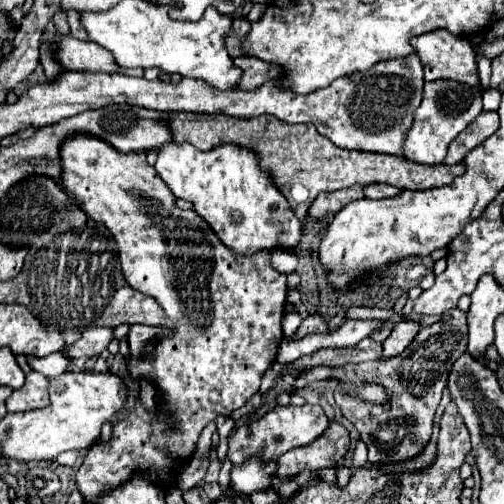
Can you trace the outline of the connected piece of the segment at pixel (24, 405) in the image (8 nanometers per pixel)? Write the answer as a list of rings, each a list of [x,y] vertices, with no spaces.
[[[29,372],[25,376],[25,384],[7,398],[9,412],[29,412],[35,408],[49,406],[47,394],[47,378],[39,372]]]

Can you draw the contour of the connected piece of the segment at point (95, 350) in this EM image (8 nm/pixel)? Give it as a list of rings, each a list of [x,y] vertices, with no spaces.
[[[101,326],[101,328],[89,328],[81,334],[81,338],[69,348],[67,356],[69,358],[89,358],[89,356],[99,356],[111,342],[115,340],[113,336],[113,330],[107,328],[107,326]]]

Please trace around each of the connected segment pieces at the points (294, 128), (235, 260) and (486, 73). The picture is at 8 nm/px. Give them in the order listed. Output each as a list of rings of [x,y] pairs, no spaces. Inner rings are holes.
[[[481,112],[449,146],[445,164],[439,166],[419,166],[415,162],[407,162],[403,156],[391,154],[371,154],[371,152],[349,152],[335,144],[329,138],[319,136],[315,126],[311,124],[285,124],[275,116],[257,116],[257,118],[231,118],[225,114],[171,114],[171,130],[175,142],[189,142],[199,150],[211,150],[225,142],[233,142],[239,146],[247,146],[259,154],[259,164],[271,172],[277,188],[289,200],[295,216],[305,220],[307,208],[319,192],[333,192],[351,186],[365,186],[373,182],[393,184],[401,190],[429,190],[439,188],[453,182],[455,176],[465,172],[465,166],[459,164],[463,158],[479,146],[485,138],[491,136],[499,128],[497,112]],[[455,164],[455,166],[447,166]]]
[[[73,134],[73,136],[67,136],[67,138],[63,140],[59,156],[61,156],[61,170],[63,170],[63,172],[61,172],[61,182],[63,182],[65,190],[79,202],[79,208],[81,208],[89,218],[93,218],[95,222],[105,224],[107,230],[109,230],[109,232],[113,234],[113,238],[117,240],[117,250],[119,250],[119,260],[121,260],[123,276],[125,276],[125,280],[129,282],[129,286],[133,286],[135,290],[139,290],[139,292],[143,292],[143,294],[147,294],[147,296],[153,296],[153,298],[159,302],[159,306],[165,310],[165,314],[175,322],[175,330],[153,328],[153,326],[139,326],[139,324],[135,324],[135,326],[131,326],[131,332],[129,332],[129,336],[127,336],[127,338],[129,338],[129,346],[131,346],[131,360],[127,362],[127,368],[129,368],[131,376],[133,376],[135,380],[139,380],[141,376],[145,376],[145,378],[149,378],[149,380],[157,386],[159,394],[161,394],[163,400],[165,400],[165,408],[171,410],[171,412],[175,414],[175,418],[177,418],[177,420],[175,420],[175,428],[173,428],[173,430],[167,428],[167,418],[165,418],[163,414],[155,412],[155,416],[149,416],[149,414],[145,412],[145,408],[143,408],[141,404],[137,404],[135,410],[133,410],[129,416],[125,416],[123,420],[119,420],[119,422],[113,426],[113,438],[111,438],[109,444],[97,444],[97,446],[93,446],[93,448],[89,450],[89,454],[85,456],[81,468],[79,468],[77,474],[75,474],[77,488],[79,488],[79,492],[83,494],[83,498],[85,498],[87,502],[93,502],[103,490],[115,488],[115,486],[127,482],[133,474],[139,474],[139,472],[141,472],[141,474],[149,476],[149,480],[155,482],[161,490],[167,492],[167,490],[171,488],[169,484],[175,480],[175,478],[171,478],[171,476],[177,474],[177,472],[173,470],[173,468],[175,468],[175,462],[173,462],[173,460],[187,460],[187,458],[191,458],[191,454],[193,454],[193,450],[195,450],[195,444],[197,444],[197,438],[199,438],[201,430],[203,430],[209,422],[213,422],[219,414],[231,414],[233,410],[241,408],[253,394],[259,392],[261,376],[263,376],[263,372],[275,362],[275,354],[277,354],[277,350],[279,350],[279,344],[281,344],[281,340],[285,338],[285,334],[283,334],[283,330],[281,330],[281,318],[283,318],[285,302],[287,302],[287,286],[285,286],[287,276],[281,274],[281,272],[277,272],[277,270],[271,266],[269,250],[261,250],[259,254],[243,254],[243,256],[235,254],[233,250],[227,250],[227,246],[223,246],[223,242],[219,242],[217,234],[211,232],[211,228],[207,226],[207,222],[203,222],[203,218],[199,218],[199,216],[195,214],[195,210],[183,210],[183,208],[179,208],[179,206],[175,204],[177,198],[171,194],[171,190],[167,190],[167,184],[159,178],[159,174],[155,172],[155,168],[149,166],[149,162],[145,160],[145,152],[119,154],[109,142],[103,142],[101,138],[95,138],[93,134]]]
[[[477,48],[477,64],[479,64],[481,88],[487,90],[489,88],[489,76],[491,76],[491,60],[489,58],[483,58],[483,54],[479,54],[479,48]]]

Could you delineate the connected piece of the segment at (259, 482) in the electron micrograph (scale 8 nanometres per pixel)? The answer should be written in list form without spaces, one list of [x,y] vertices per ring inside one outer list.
[[[249,458],[243,466],[231,470],[231,486],[237,494],[251,494],[271,486],[269,478],[276,473],[277,463],[261,466],[259,458]]]

